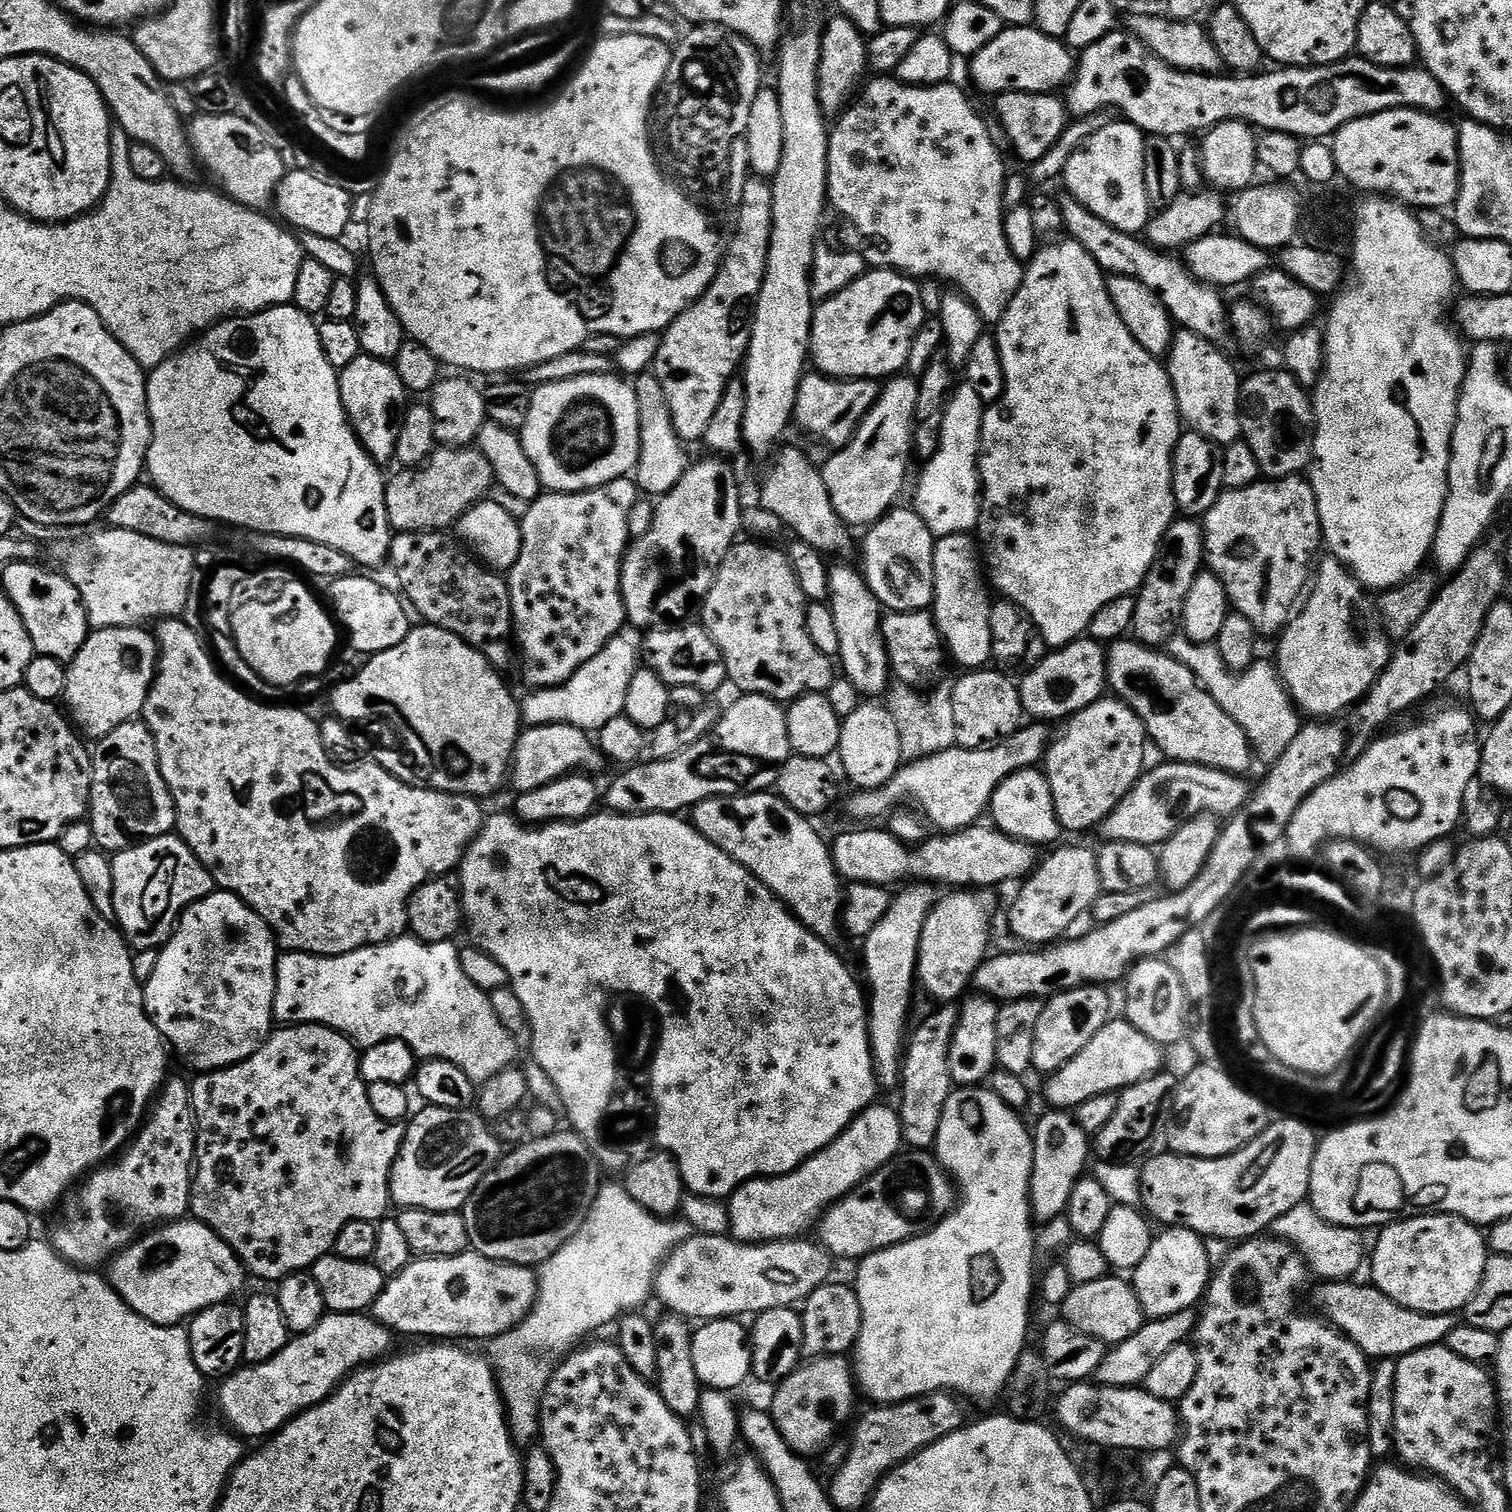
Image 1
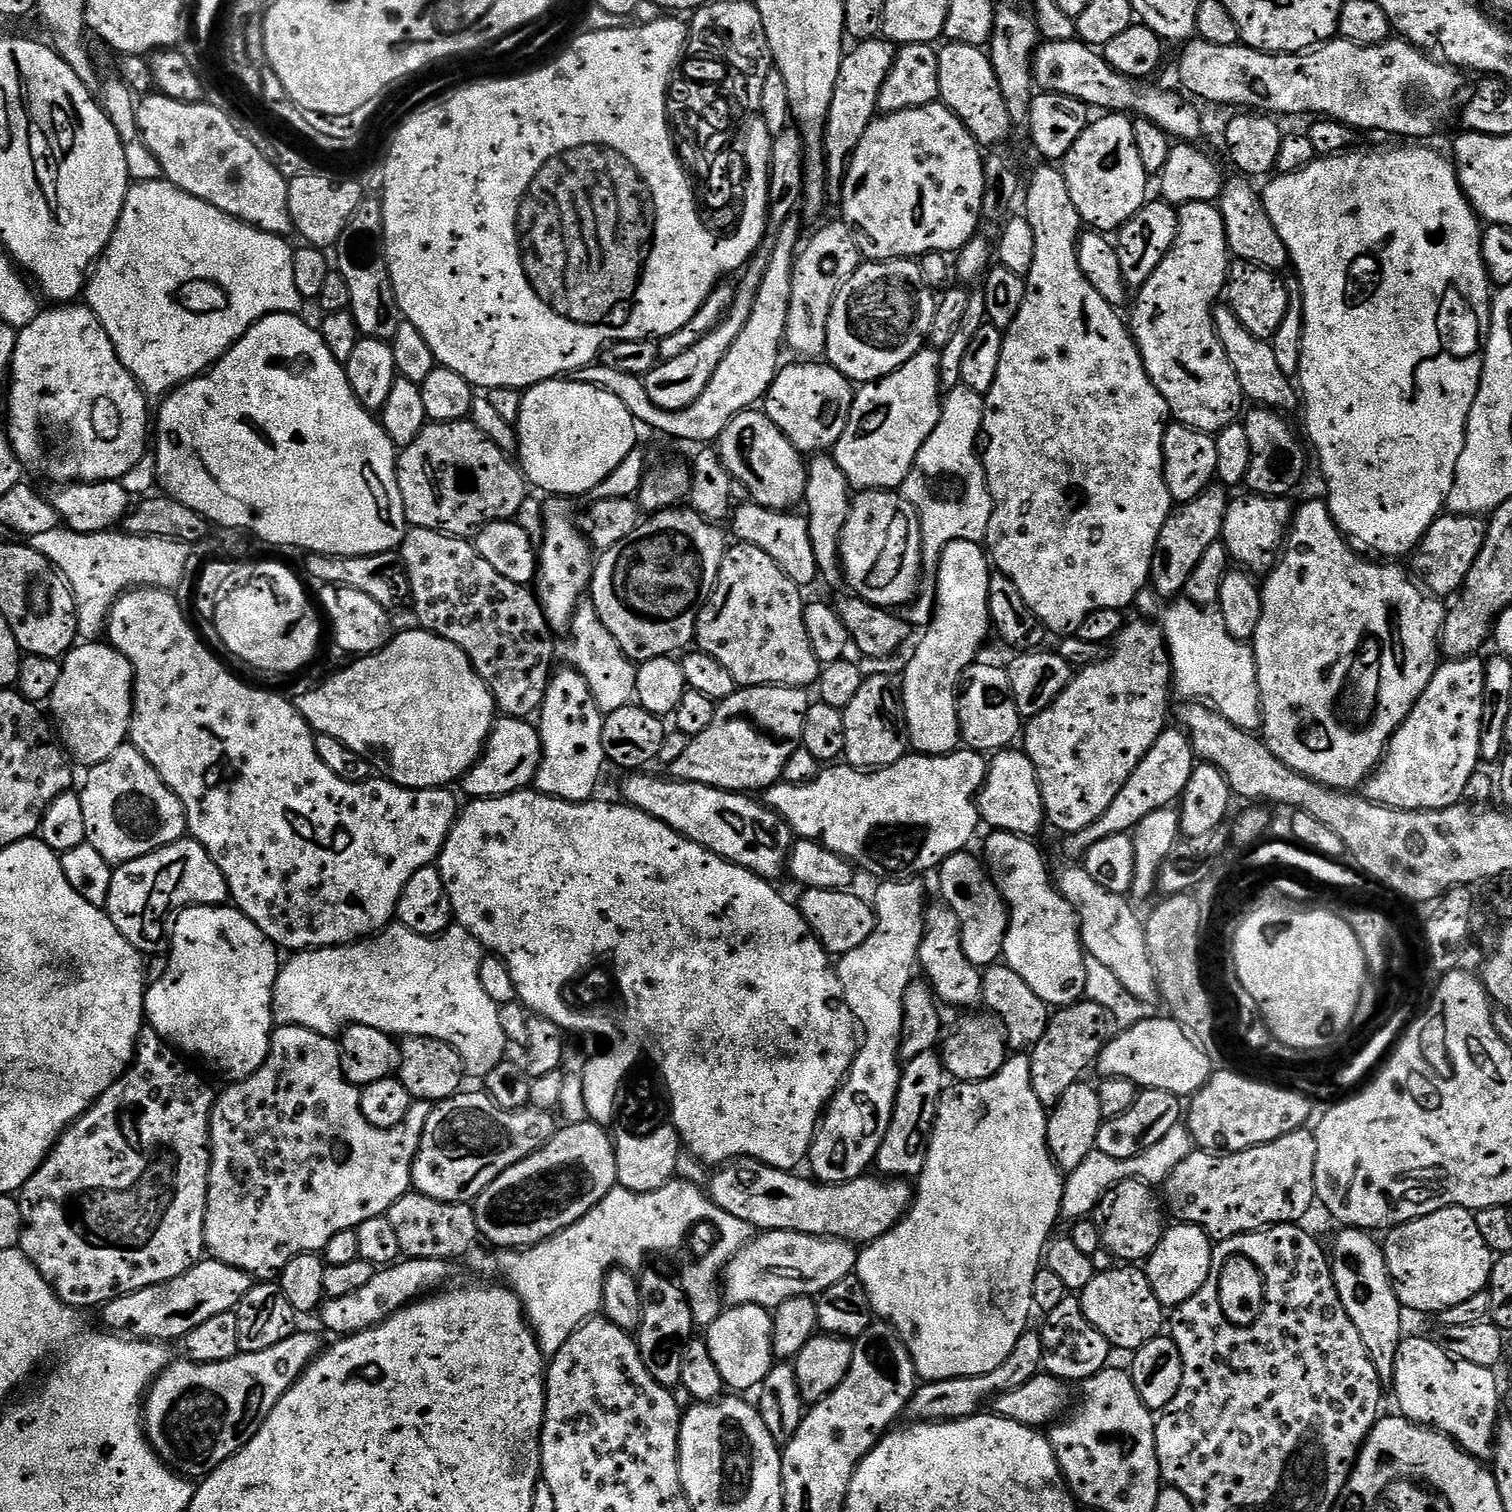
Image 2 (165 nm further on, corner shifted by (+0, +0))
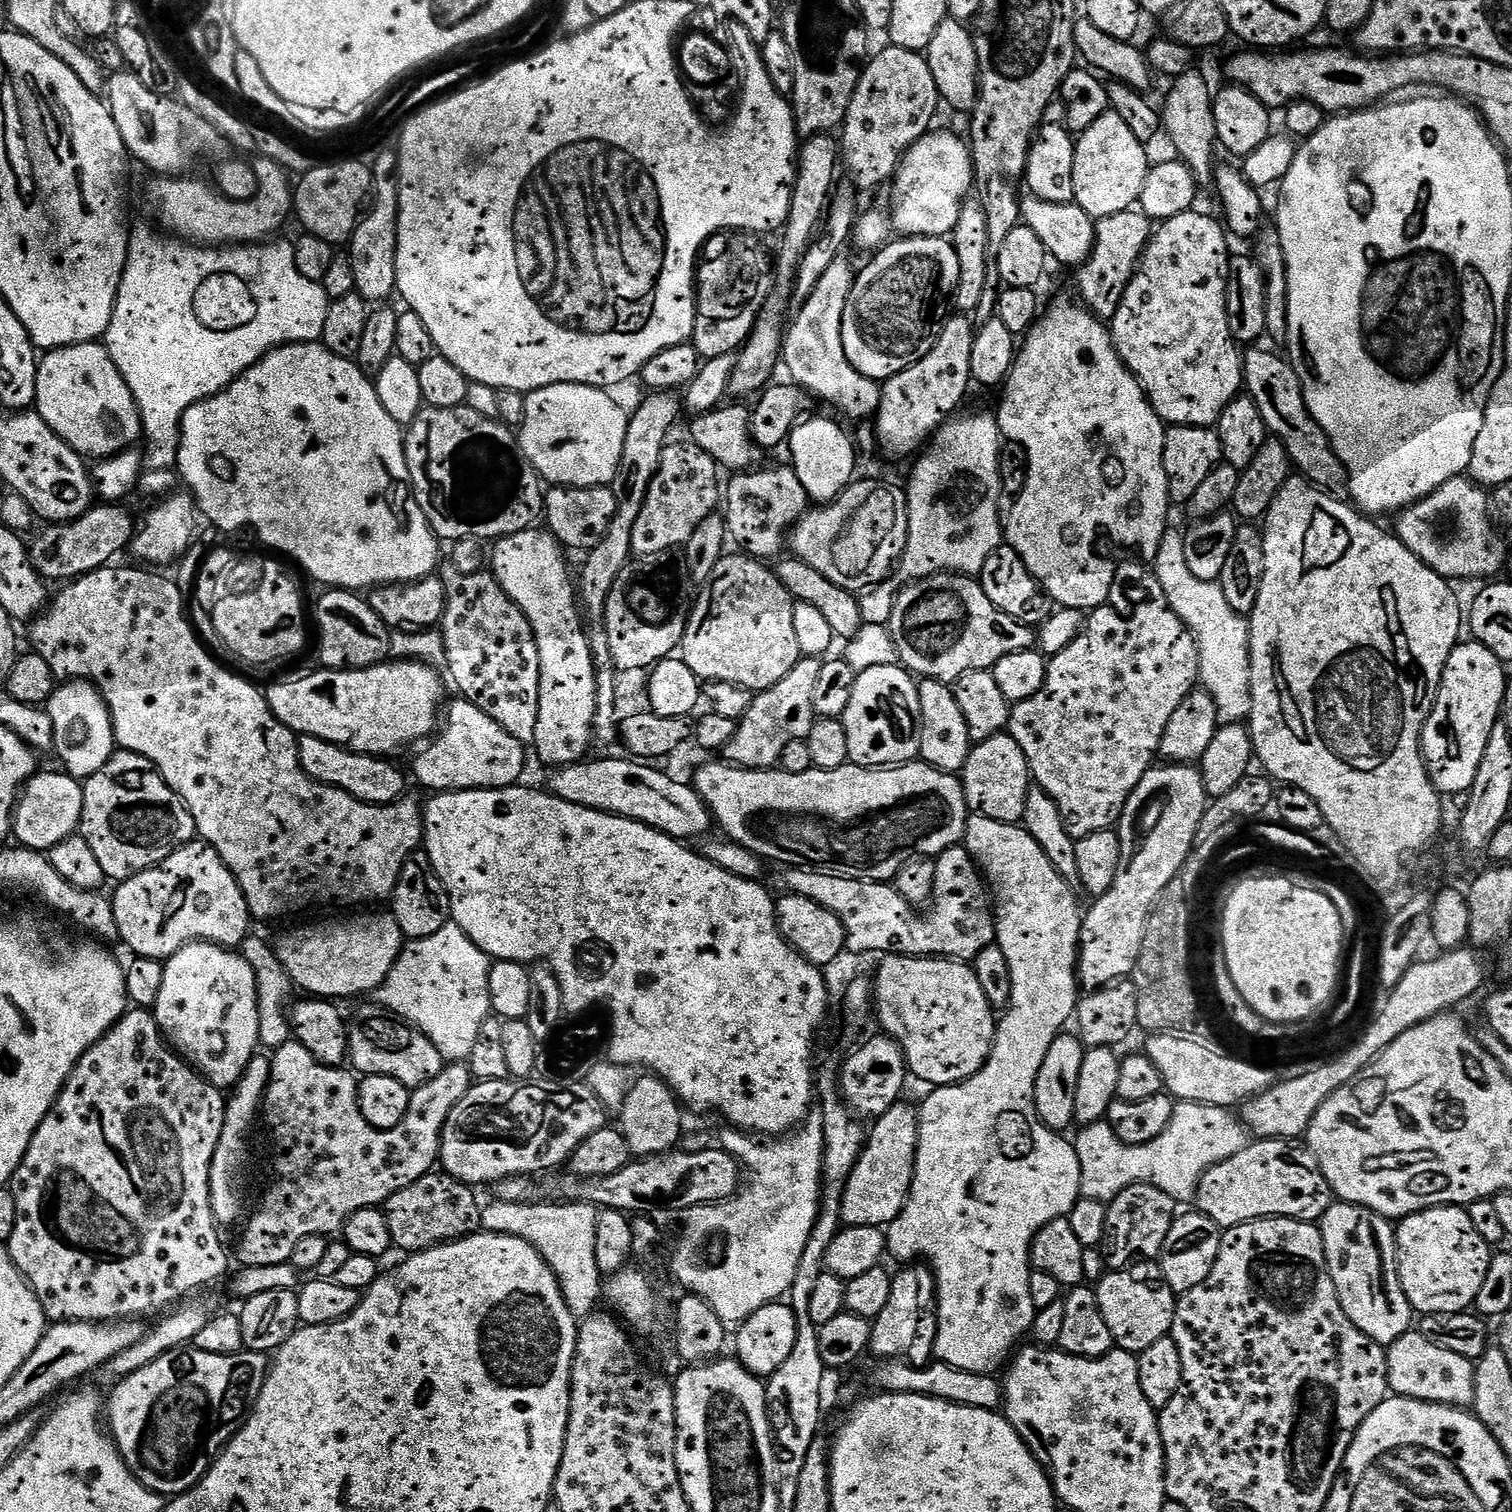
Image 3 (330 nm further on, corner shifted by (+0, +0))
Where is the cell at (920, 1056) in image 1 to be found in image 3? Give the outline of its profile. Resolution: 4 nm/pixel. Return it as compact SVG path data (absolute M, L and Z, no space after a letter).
M897 1102L886 1114L875 1117L876 1124L866 1136L858 1162L844 1187L840 1203L840 1219L849 1228L866 1226L883 1229L892 1224L912 1189L916 1169L916 1151L920 1141L920 1118L917 1105Z

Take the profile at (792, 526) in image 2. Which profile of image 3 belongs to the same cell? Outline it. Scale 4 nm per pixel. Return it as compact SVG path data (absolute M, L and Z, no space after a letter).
M791 466L784 468L757 467L733 475L722 496L722 515L726 521L726 536L737 544L741 553L761 562L768 562L771 556L779 557L786 548L786 537L793 524L809 511L810 501L798 474Z

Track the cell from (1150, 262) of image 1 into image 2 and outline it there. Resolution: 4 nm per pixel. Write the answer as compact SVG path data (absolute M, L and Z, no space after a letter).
M1217 303L1212 310L1212 317L1216 323L1218 338L1226 350L1226 358L1230 358L1230 366L1234 366L1234 374L1242 386L1245 397L1253 405L1273 410L1285 410L1284 408L1292 408L1295 404L1297 407L1297 389L1289 376L1282 374L1278 361L1274 359L1271 343L1254 338L1254 334L1250 334L1250 330L1246 330L1246 326L1242 326L1242 322L1238 320L1234 310L1229 308L1227 303Z

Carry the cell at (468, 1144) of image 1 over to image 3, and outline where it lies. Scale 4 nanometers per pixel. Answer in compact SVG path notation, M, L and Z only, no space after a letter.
M515 1079L506 1080L481 1080L473 1083L469 1092L464 1095L462 1102L458 1102L458 1106L454 1106L454 1110L450 1110L450 1114L446 1118L446 1122L442 1126L442 1134L440 1135L440 1158L439 1167L448 1175L454 1177L455 1180L461 1180L464 1184L473 1186L481 1186L480 1184L489 1184L495 1186L500 1181L510 1178L511 1176L531 1177L532 1172L540 1172L543 1168L556 1168L563 1162L567 1156L571 1157L575 1153L576 1147L586 1138L590 1138L590 1134L594 1134L598 1130L602 1130L606 1126L606 1113L604 1107L595 1094L588 1089L587 1083L578 1084L528 1084L532 1082L517 1082Z

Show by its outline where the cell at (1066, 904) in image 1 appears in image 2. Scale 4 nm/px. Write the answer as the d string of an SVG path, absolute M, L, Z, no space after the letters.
M1179 726L1165 727L1158 742L1154 742L1154 746L1146 750L1146 758L1138 762L1134 774L1126 778L1126 786L1122 786L1122 790L1118 790L1118 795L1114 797L1114 802L1110 802L1110 810L1106 810L1106 814L1102 814L1098 822L1090 822L1086 830L1078 830L1063 837L1065 850L1076 858L1083 857L1090 850L1090 846L1094 846L1094 842L1131 833L1138 826L1138 822L1146 818L1146 814L1154 814L1154 810L1175 805L1184 795L1190 782L1190 774L1196 769L1197 763L1198 757L1188 733Z

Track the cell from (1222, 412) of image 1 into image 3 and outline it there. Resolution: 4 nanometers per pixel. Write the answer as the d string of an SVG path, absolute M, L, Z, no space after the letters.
M1193 210L1163 221L1153 231L1140 267L1110 322L1116 352L1143 384L1149 402L1168 426L1206 428L1215 425L1224 407L1242 392L1242 352L1230 334L1226 318L1229 237L1225 225L1217 217L1216 220Z

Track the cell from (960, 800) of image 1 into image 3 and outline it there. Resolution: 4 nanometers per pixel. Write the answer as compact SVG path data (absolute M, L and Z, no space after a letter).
M719 762L720 764L704 764L696 772L696 780L694 779L694 787L700 797L704 799L704 804L712 813L712 819L718 825L720 824L719 831L723 833L727 839L733 840L735 844L741 844L746 846L746 850L750 850L754 854L763 856L765 861L772 862L777 860L778 863L784 864L783 866L803 866L805 868L815 868L817 872L831 872L833 876L845 876L846 878L854 878L855 880L862 880L865 882L892 882L895 881L896 875L900 867L908 861L909 858L914 856L926 856L929 858L935 858L941 856L947 848L957 847L963 841L964 828L968 825L968 817L970 815L968 810L968 803L964 797L964 785L953 773L940 771L937 768L933 768L931 765L925 762L913 762L910 764L898 764L895 766L889 766L887 768L863 768L857 764L851 762L843 764L841 768L835 768L834 770L822 770L821 768L811 768L809 772L803 772L802 774L790 774L789 772L782 772L779 770L765 770L762 768L738 768L727 762Z

